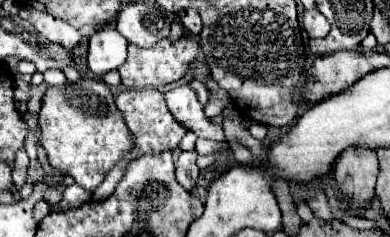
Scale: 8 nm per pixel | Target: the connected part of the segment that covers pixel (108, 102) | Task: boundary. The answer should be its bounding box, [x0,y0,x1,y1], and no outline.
[38,77,132,191]

